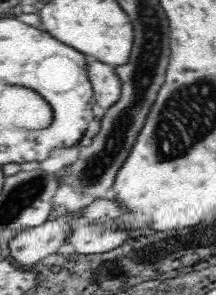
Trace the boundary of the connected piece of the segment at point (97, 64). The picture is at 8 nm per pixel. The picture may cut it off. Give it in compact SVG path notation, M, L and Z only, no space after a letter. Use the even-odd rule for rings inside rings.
M98 60L86 62L86 76L94 89L94 98L102 108L120 98L121 82L112 65Z

